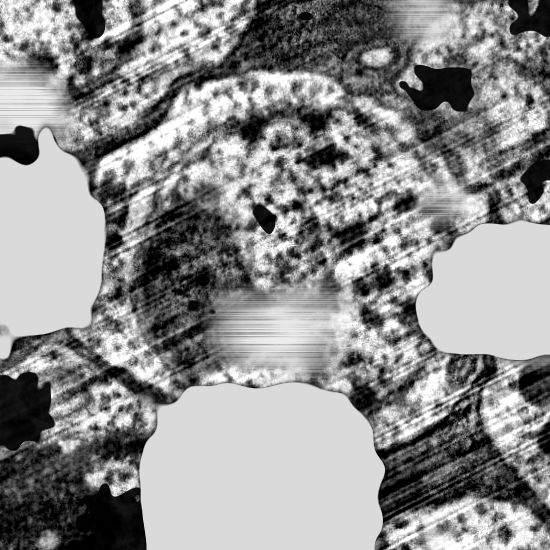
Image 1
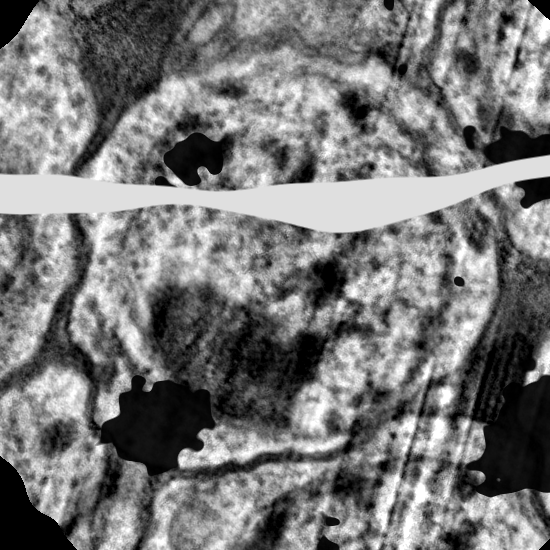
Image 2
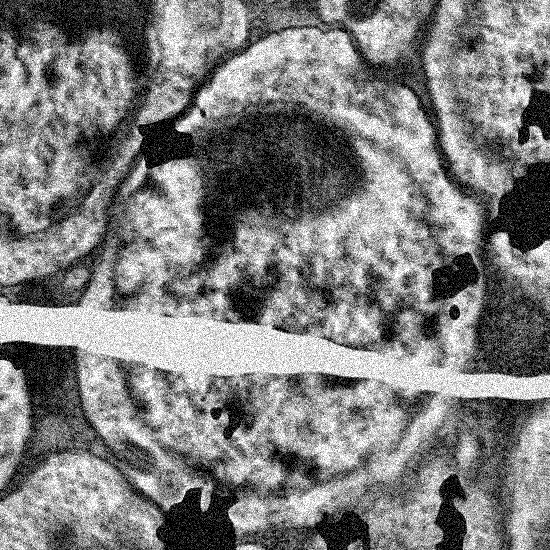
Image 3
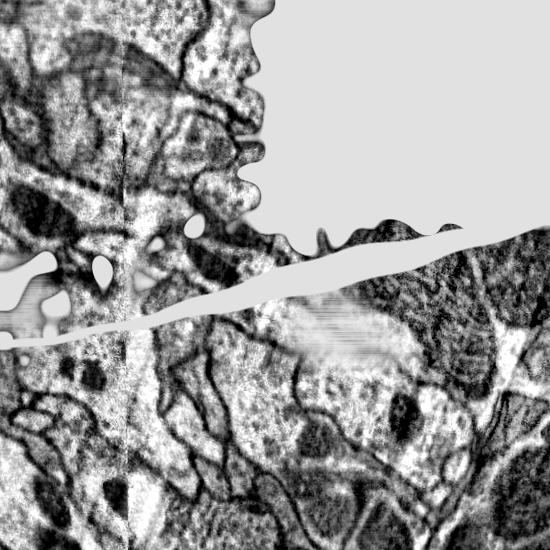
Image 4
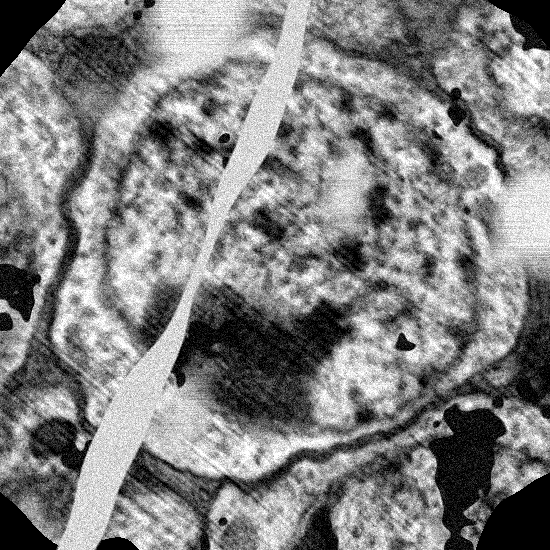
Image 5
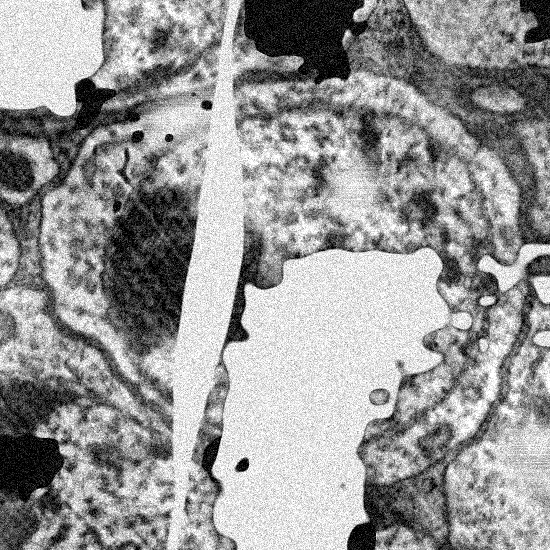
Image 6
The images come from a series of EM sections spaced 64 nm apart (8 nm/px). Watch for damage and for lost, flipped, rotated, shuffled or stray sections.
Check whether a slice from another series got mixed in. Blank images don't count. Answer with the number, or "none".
4

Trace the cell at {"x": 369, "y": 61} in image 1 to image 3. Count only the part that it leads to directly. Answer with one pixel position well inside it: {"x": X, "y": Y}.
{"x": 468, "y": 451}

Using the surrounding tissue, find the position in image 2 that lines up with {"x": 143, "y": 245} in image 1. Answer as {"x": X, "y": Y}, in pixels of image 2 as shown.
{"x": 159, "y": 356}

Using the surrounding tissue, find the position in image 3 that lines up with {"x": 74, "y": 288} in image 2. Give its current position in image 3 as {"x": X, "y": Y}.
{"x": 436, "y": 135}

